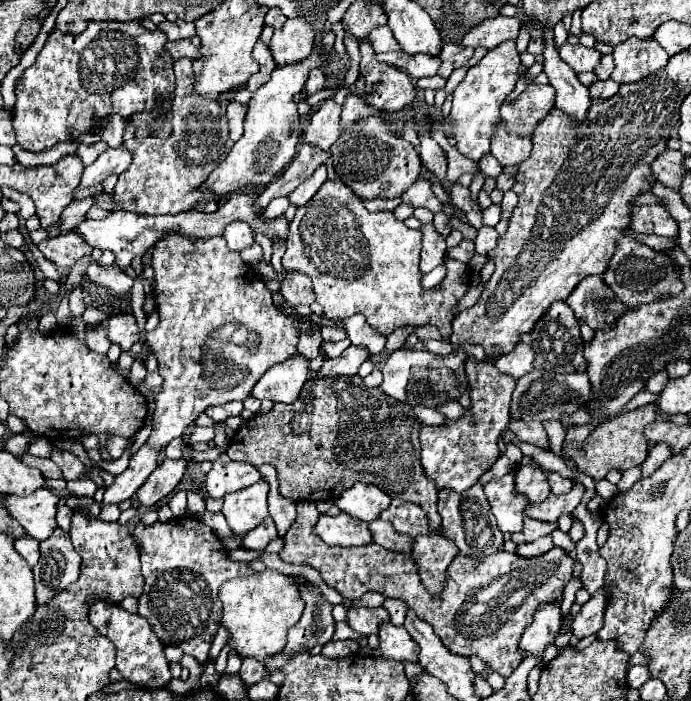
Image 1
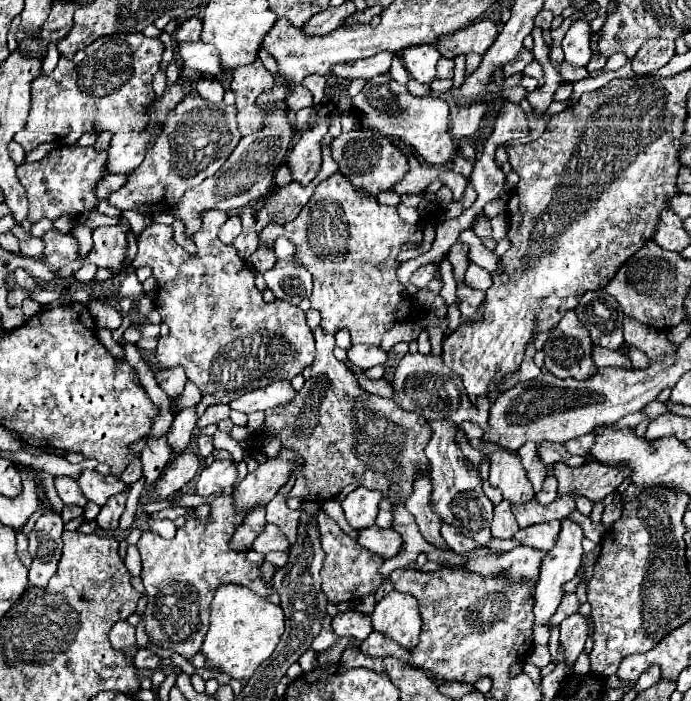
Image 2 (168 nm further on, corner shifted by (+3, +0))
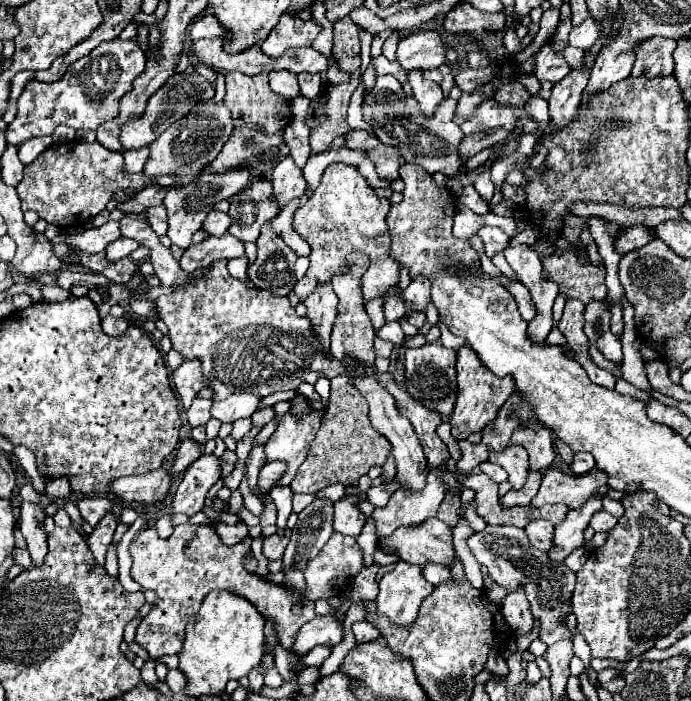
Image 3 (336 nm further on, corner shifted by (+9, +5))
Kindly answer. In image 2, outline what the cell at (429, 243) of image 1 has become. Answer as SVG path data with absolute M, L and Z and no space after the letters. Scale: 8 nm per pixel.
M429 263L429 265L423 265L423 267L419 267L413 275L411 275L411 283L415 285L415 287L425 287L433 277L435 277L435 273L437 273L437 265L435 263Z

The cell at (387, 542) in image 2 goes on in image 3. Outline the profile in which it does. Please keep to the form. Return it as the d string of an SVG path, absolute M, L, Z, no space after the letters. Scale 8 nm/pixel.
M439 518L427 522L427 526L419 526L419 530L399 530L399 534L395 534L395 550L399 550L397 556L401 560L419 566L433 562L451 568L457 560L453 530Z

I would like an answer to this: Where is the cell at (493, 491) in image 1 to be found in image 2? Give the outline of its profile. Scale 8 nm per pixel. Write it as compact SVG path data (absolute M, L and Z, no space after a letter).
M495 451L491 455L491 475L489 475L491 487L499 489L503 493L503 499L507 499L511 505L527 503L535 497L533 489L529 487L529 479L525 479L525 469L521 467L519 457L507 455L505 451Z

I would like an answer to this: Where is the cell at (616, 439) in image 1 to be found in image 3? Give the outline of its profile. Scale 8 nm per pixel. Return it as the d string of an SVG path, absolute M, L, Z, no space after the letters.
M593 468L585 476L573 476L559 470L547 470L541 482L537 496L531 500L533 508L541 508L545 504L565 504L569 510L577 510L587 502L587 494L607 484L607 474Z

